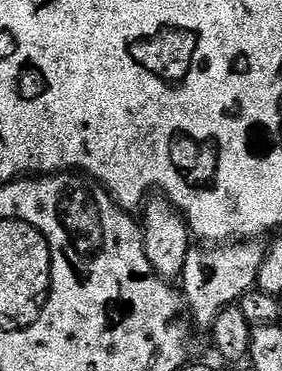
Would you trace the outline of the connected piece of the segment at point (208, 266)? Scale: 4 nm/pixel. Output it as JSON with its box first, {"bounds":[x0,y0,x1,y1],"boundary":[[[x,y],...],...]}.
{"bounds":[179,240,266,328],"boundary":[[[237,240],[231,244],[216,244],[211,248],[200,248],[204,250],[189,249],[186,256],[186,264],[184,271],[179,276],[179,281],[184,282],[182,285],[182,301],[186,307],[187,313],[192,313],[191,321],[204,328],[211,328],[214,320],[218,320],[218,316],[227,306],[239,303],[243,294],[247,294],[249,290],[256,286],[256,276],[260,271],[260,265],[264,263],[266,253],[265,243],[260,240]]]}

